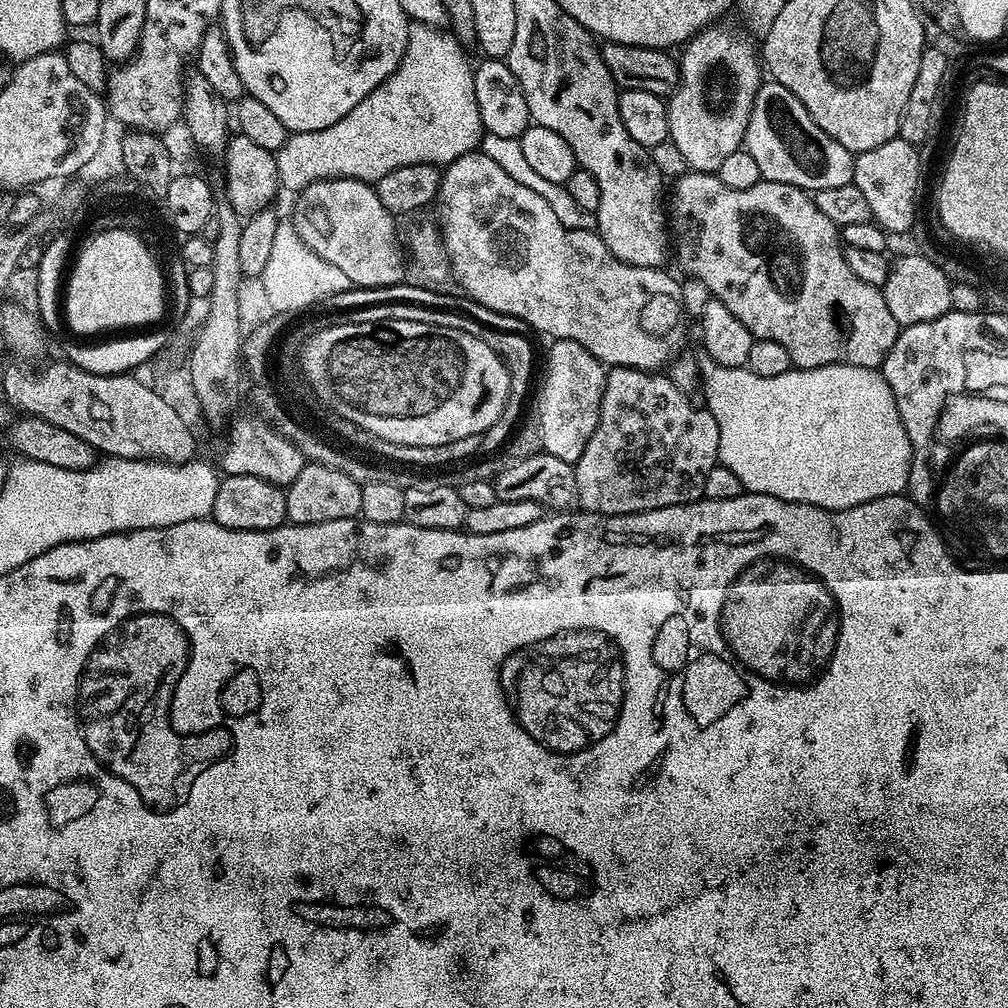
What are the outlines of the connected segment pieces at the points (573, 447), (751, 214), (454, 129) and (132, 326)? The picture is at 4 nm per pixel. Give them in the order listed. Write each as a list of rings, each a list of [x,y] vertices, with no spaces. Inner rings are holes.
[[[552,340],[548,357],[544,360],[544,381],[536,396],[534,427],[543,451],[562,458],[562,462],[575,466],[590,442],[590,434],[600,421],[600,407],[604,393],[605,365],[590,350],[573,340]]]
[[[691,170],[685,172],[673,184],[676,185],[673,188],[671,185],[670,188],[670,232],[674,237],[674,260],[680,263],[685,277],[693,276],[706,282],[713,297],[720,300],[722,306],[726,306],[726,310],[730,310],[730,314],[734,314],[734,318],[738,318],[738,322],[742,322],[742,326],[746,326],[746,330],[750,330],[750,334],[755,339],[778,342],[778,346],[782,346],[786,354],[790,354],[792,363],[797,368],[821,368],[827,364],[849,364],[879,369],[883,365],[886,354],[890,354],[902,325],[894,322],[894,314],[890,314],[890,309],[886,306],[883,291],[862,282],[862,278],[858,278],[858,274],[850,270],[838,226],[830,222],[830,218],[826,218],[822,210],[818,210],[815,199],[805,189],[762,178],[746,190],[730,190],[730,186],[726,186],[726,182],[722,182],[719,175]]]
[[[413,23],[408,30],[406,54],[398,70],[394,70],[386,82],[366,94],[366,98],[362,98],[346,118],[338,118],[334,126],[326,126],[326,130],[317,132],[293,132],[289,135],[287,142],[274,154],[280,188],[289,188],[289,193],[295,194],[319,180],[354,178],[375,182],[390,174],[390,170],[398,170],[402,166],[447,166],[459,156],[477,151],[486,133],[478,114],[478,98],[474,98],[474,68],[471,63],[468,65],[468,56],[463,51],[467,52],[451,31]]]
[[[114,234],[112,236],[100,236],[97,241],[92,244],[83,245],[80,251],[80,257],[76,260],[76,273],[72,277],[69,275],[66,280],[66,295],[62,300],[62,316],[66,321],[67,327],[68,324],[77,332],[77,337],[86,338],[82,336],[92,336],[95,332],[108,332],[111,328],[128,328],[124,330],[136,330],[140,327],[139,324],[152,324],[160,315],[164,312],[164,296],[166,300],[166,276],[165,273],[155,272],[152,269],[152,260],[146,259],[146,253],[140,249],[139,246],[133,242],[134,237],[132,236],[123,236],[122,234]]]

